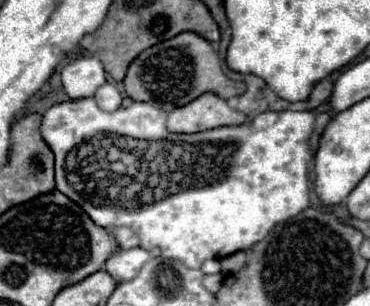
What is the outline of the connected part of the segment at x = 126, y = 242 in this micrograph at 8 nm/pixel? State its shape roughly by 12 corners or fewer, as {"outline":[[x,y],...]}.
{"outline":[[126,226],[112,228],[122,250],[138,246],[138,236]]}

